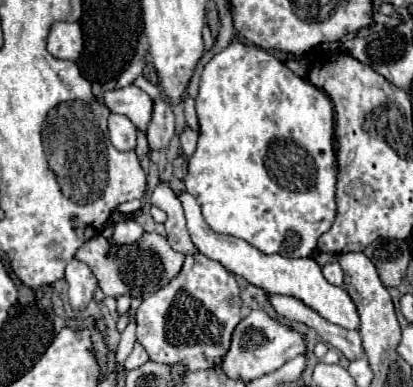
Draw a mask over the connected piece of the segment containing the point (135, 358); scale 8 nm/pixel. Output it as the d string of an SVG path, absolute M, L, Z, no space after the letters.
M135 342L135 348L133 348L133 352L129 354L129 358L127 358L127 362L125 362L125 368L127 368L127 370L135 370L135 368L139 368L141 364L145 364L147 360L149 360L149 356L147 356L145 348L143 348L139 342Z

